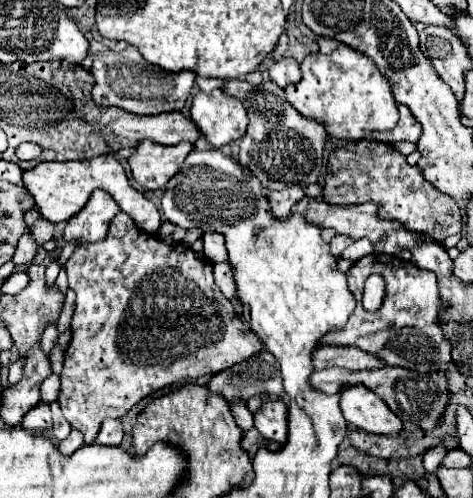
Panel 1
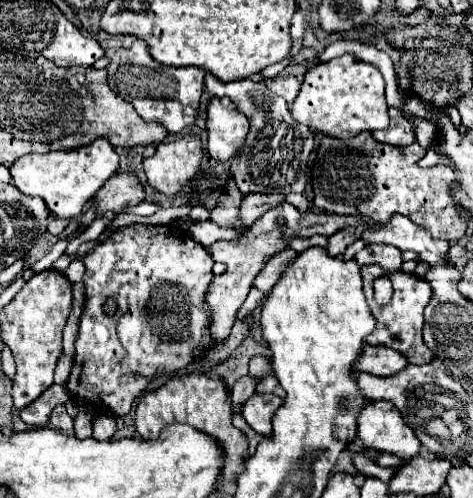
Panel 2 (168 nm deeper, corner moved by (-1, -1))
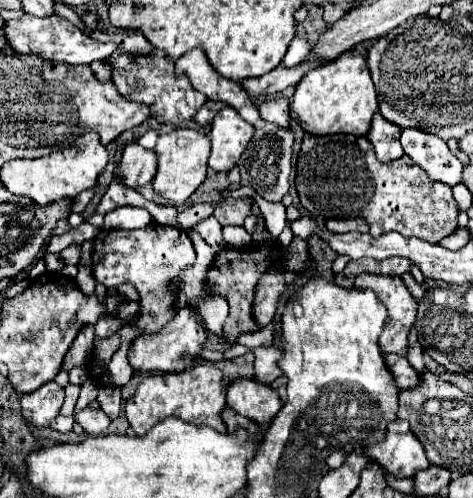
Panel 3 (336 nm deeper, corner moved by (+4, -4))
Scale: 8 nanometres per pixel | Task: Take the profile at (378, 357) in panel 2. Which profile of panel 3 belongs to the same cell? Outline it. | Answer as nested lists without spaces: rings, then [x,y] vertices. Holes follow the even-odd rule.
[[[385,354],[385,364],[393,376],[395,386],[403,388],[411,388],[417,384],[417,372],[411,368],[411,364],[407,362],[405,356],[399,354]]]

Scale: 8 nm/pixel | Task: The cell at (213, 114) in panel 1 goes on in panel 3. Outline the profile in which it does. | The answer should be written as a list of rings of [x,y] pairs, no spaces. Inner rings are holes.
[[[223,106],[211,122],[209,166],[215,172],[229,172],[247,148],[253,132],[253,126],[245,122],[231,106]]]

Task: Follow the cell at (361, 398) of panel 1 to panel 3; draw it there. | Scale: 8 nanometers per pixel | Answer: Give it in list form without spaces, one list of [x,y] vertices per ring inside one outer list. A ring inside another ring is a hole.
[[[403,420],[389,422],[385,440],[365,448],[365,454],[397,478],[411,478],[411,474],[429,466],[421,442],[413,436],[409,422]]]

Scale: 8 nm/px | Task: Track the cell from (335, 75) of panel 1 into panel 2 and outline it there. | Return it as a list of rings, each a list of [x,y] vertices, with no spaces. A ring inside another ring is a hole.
[[[346,53],[326,63],[318,63],[304,75],[302,89],[290,107],[292,117],[330,137],[350,139],[360,131],[376,131],[388,127],[388,105],[384,97],[384,79],[378,67]]]

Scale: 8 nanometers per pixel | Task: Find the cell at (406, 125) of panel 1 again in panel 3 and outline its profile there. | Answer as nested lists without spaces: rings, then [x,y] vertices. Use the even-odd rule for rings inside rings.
[[[375,114],[367,138],[373,144],[379,160],[391,162],[391,160],[397,160],[397,158],[403,156],[403,148],[401,148],[399,136],[401,136],[401,128],[399,126],[395,126],[393,122],[387,122],[381,114]]]

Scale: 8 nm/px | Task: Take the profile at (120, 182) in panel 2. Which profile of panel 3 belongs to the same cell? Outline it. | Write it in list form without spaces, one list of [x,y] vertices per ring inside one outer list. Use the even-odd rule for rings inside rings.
[[[137,142],[127,144],[121,154],[117,176],[129,188],[151,182],[151,178],[155,176],[155,152],[145,150]]]

